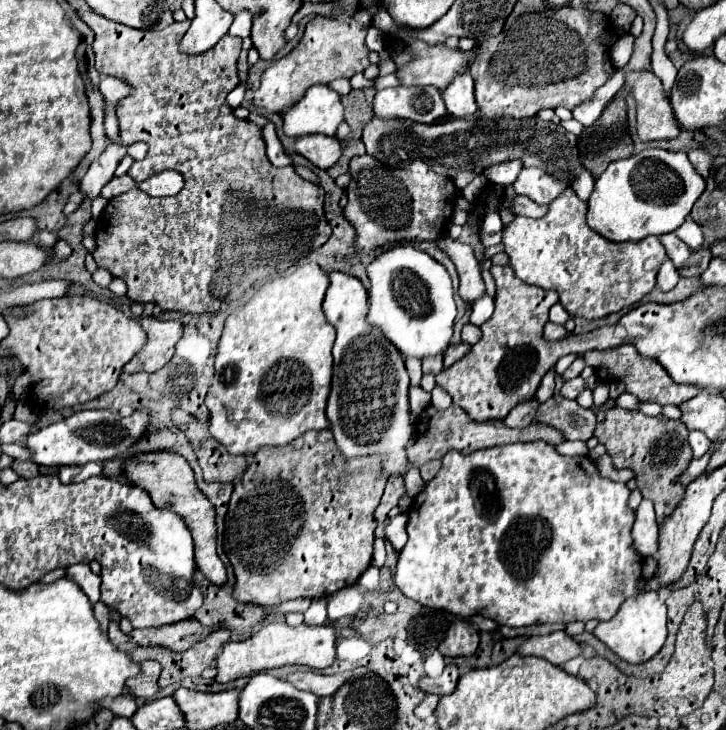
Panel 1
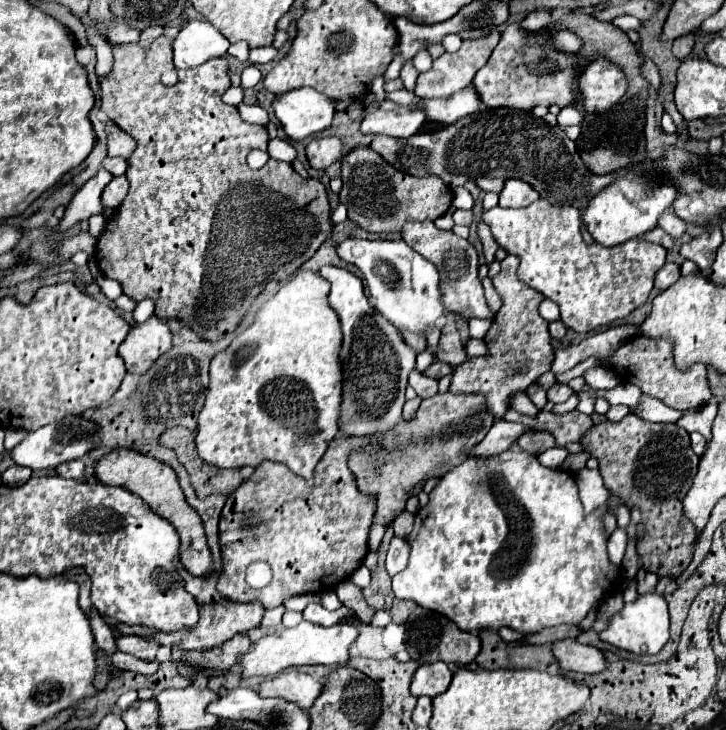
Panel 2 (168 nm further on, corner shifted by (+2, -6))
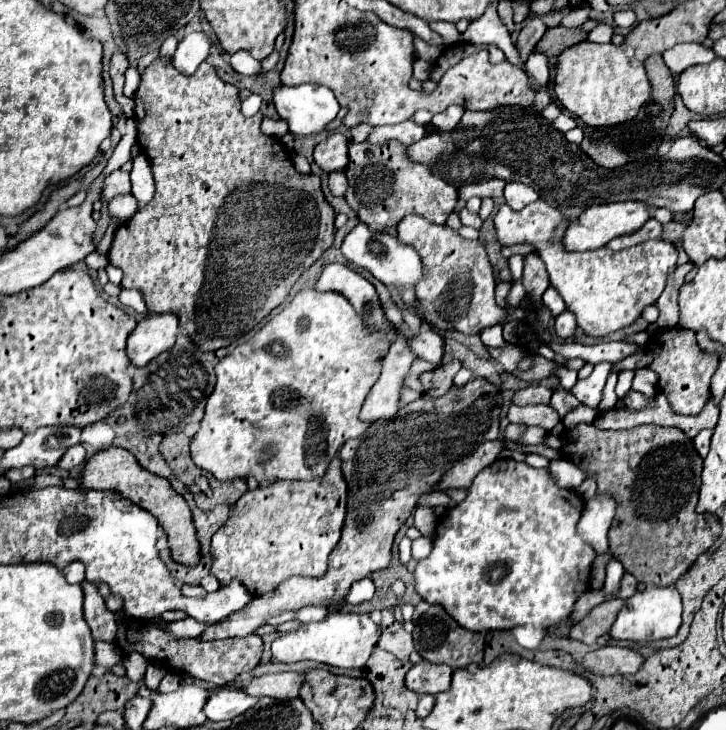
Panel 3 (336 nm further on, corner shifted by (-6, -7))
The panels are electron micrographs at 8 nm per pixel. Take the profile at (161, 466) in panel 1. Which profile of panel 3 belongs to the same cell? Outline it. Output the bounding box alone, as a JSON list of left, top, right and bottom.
[79,447,199,565]

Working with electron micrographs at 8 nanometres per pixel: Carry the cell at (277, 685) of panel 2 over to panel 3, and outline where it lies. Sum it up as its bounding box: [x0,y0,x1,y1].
[243,673,303,699]

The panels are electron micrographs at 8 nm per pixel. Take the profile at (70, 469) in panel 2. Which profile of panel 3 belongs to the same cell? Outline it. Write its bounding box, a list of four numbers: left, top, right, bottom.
[57,443,85,471]

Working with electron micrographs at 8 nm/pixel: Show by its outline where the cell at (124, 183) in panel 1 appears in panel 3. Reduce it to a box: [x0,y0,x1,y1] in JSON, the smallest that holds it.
[103,169,131,201]

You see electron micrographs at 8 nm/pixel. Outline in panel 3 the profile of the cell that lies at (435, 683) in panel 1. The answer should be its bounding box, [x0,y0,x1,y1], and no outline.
[405,661,453,693]

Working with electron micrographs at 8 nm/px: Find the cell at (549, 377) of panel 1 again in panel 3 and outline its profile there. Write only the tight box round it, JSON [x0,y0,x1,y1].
[511,385,553,405]

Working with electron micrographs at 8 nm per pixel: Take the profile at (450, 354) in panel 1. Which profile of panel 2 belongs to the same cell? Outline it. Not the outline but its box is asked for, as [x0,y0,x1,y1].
[425,360,453,380]

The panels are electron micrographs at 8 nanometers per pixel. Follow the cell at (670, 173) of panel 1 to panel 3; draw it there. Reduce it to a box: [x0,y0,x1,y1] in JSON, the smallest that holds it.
[563,201,651,251]

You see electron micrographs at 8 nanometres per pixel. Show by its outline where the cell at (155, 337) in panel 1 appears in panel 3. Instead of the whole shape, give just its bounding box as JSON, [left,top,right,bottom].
[127,313,179,367]

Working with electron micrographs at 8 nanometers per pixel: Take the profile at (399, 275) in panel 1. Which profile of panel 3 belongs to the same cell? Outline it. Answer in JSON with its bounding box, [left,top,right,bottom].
[341,221,423,289]

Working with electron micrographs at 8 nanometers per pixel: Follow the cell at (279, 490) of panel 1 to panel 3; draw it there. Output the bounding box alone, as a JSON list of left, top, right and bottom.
[211,457,347,597]

